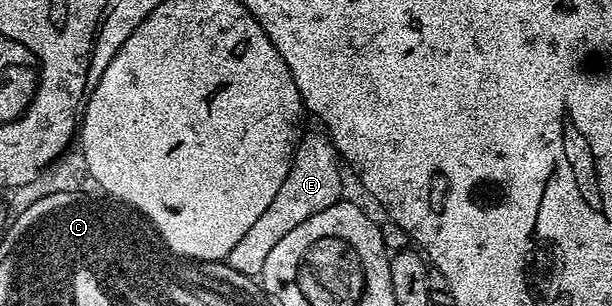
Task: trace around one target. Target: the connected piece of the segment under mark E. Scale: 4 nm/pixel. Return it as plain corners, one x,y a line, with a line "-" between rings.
302,135
297,143
297,149
291,162
291,170
287,170
287,178
283,178
283,186
275,193
275,199
271,206
263,210
263,214
249,227
247,234
235,242
234,248
229,252
227,265
239,274
250,278
260,277
263,270
263,262
267,262
267,254
281,241
284,236
291,234
295,226
300,226
311,218
311,214
319,214
319,210
327,210
327,206
336,204
342,199
341,192
341,168
343,161
337,155
335,146
329,140
328,135
321,136

